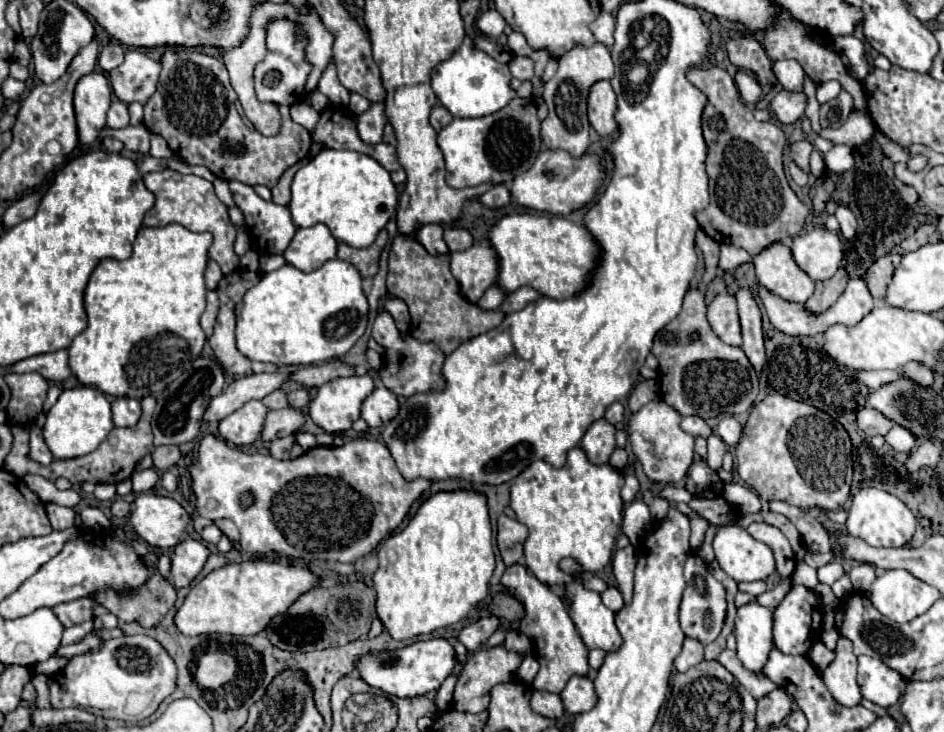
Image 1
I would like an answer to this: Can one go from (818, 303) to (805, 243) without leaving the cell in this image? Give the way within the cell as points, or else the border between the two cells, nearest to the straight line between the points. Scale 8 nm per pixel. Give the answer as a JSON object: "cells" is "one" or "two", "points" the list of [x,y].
{"cells":"two","points":[[815,281],[829,280],[843,265]]}

